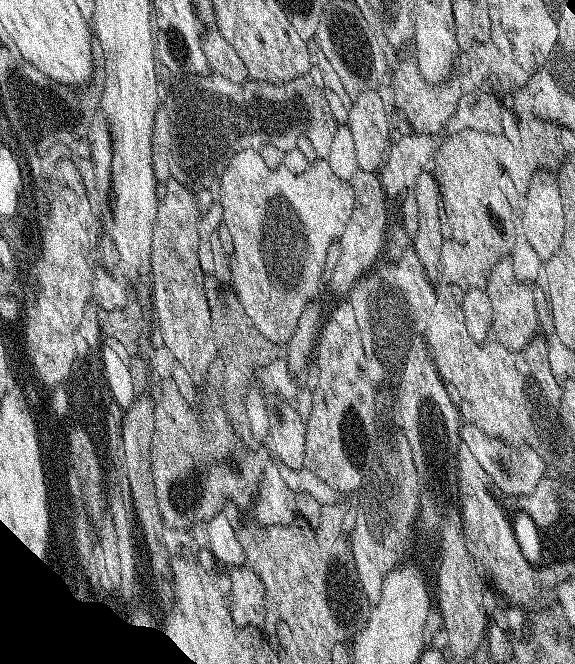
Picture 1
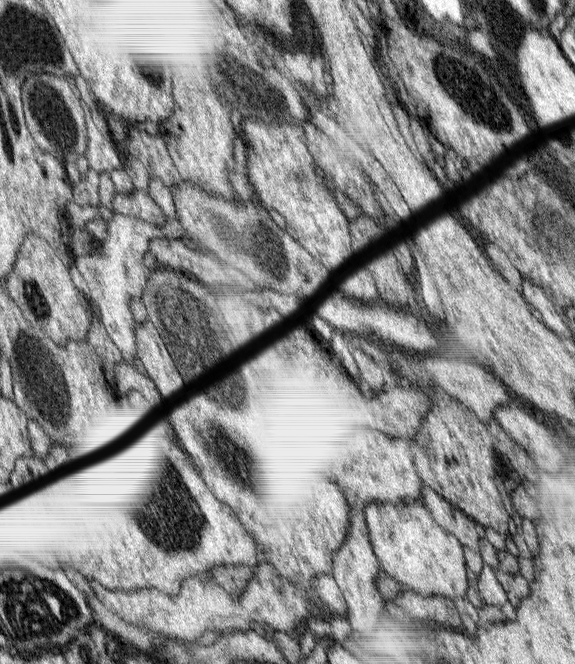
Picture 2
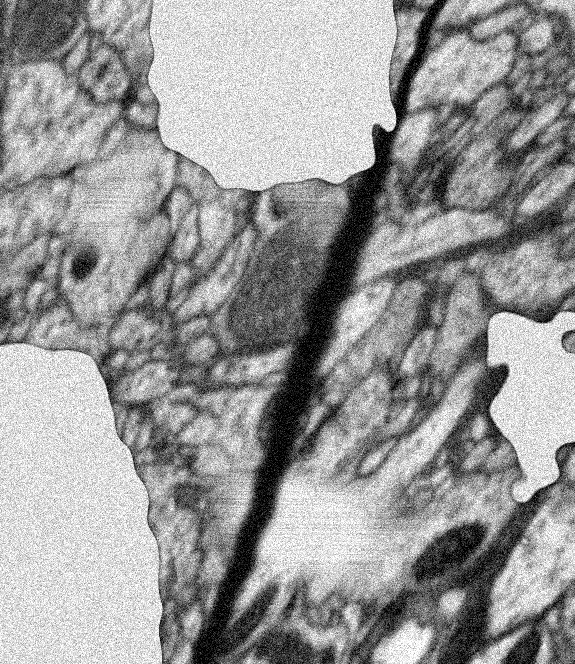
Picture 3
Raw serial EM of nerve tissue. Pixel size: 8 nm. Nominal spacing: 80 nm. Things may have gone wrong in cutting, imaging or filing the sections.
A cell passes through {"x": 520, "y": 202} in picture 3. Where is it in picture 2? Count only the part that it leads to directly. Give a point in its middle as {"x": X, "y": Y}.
{"x": 523, "y": 429}

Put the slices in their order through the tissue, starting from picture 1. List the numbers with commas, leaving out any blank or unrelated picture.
1, 3, 2

